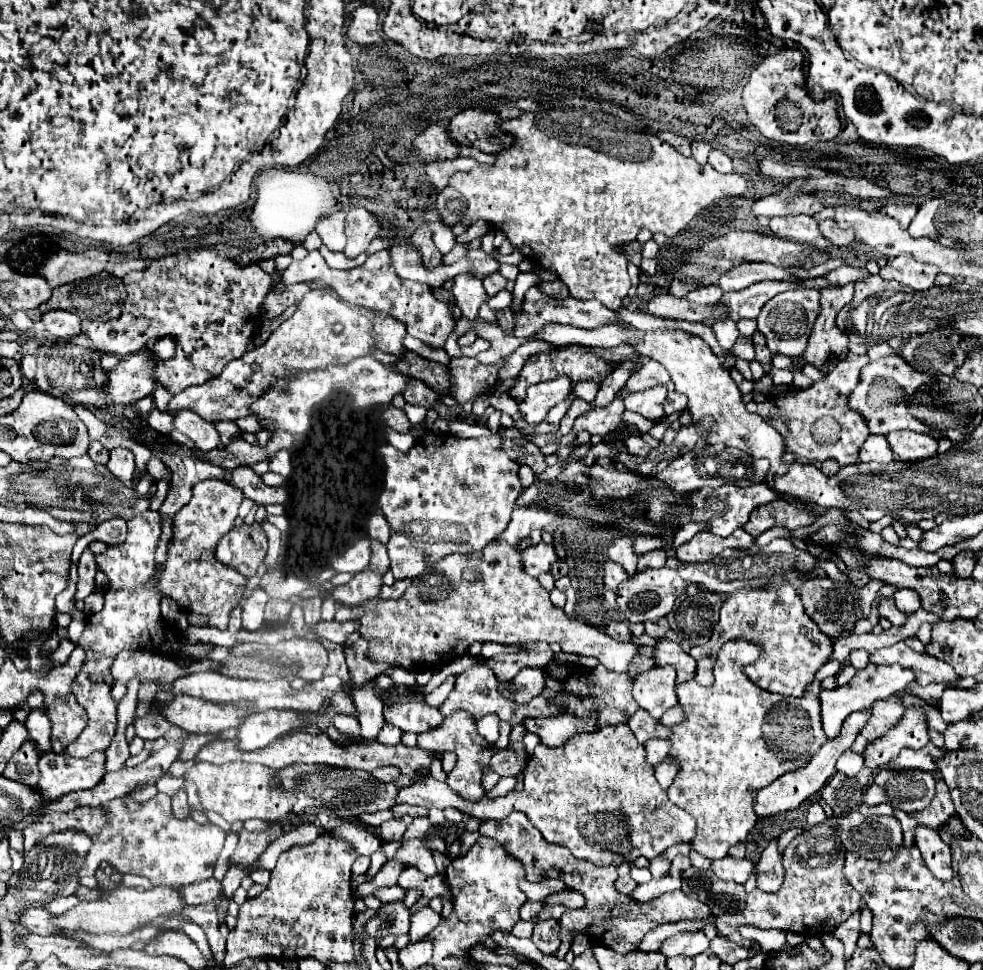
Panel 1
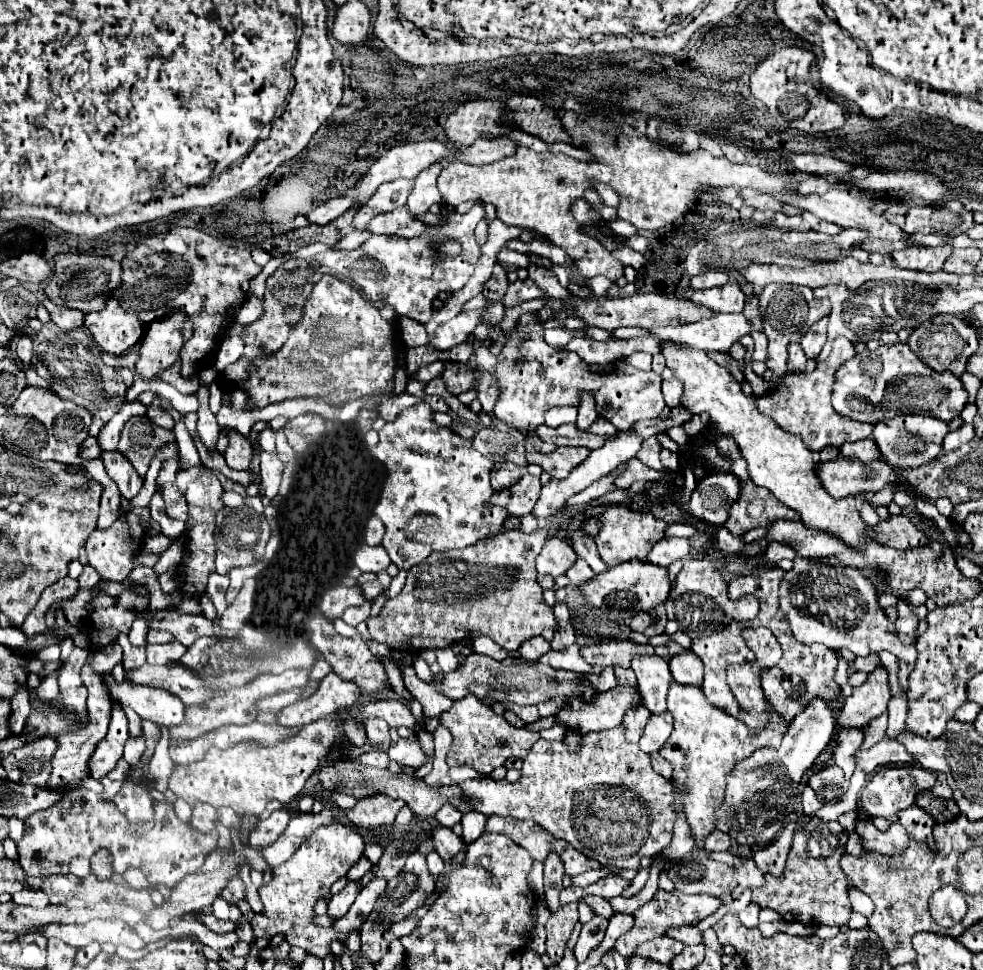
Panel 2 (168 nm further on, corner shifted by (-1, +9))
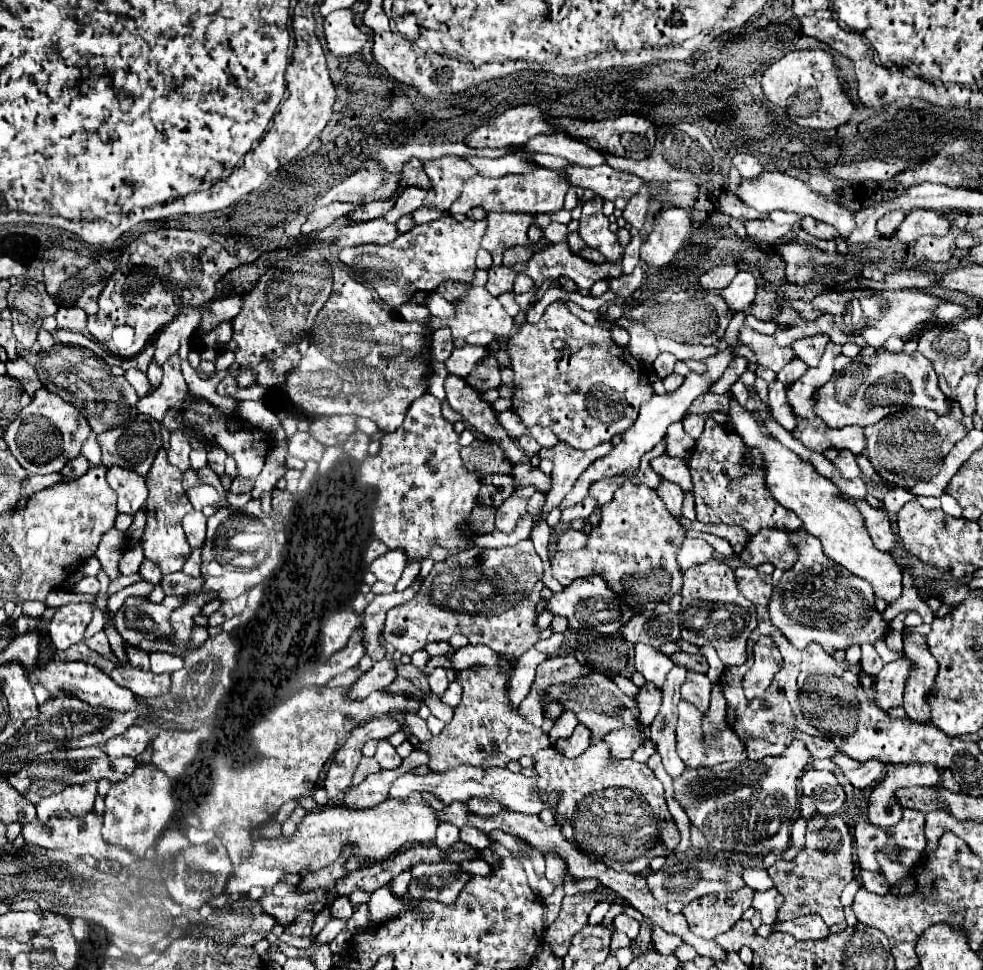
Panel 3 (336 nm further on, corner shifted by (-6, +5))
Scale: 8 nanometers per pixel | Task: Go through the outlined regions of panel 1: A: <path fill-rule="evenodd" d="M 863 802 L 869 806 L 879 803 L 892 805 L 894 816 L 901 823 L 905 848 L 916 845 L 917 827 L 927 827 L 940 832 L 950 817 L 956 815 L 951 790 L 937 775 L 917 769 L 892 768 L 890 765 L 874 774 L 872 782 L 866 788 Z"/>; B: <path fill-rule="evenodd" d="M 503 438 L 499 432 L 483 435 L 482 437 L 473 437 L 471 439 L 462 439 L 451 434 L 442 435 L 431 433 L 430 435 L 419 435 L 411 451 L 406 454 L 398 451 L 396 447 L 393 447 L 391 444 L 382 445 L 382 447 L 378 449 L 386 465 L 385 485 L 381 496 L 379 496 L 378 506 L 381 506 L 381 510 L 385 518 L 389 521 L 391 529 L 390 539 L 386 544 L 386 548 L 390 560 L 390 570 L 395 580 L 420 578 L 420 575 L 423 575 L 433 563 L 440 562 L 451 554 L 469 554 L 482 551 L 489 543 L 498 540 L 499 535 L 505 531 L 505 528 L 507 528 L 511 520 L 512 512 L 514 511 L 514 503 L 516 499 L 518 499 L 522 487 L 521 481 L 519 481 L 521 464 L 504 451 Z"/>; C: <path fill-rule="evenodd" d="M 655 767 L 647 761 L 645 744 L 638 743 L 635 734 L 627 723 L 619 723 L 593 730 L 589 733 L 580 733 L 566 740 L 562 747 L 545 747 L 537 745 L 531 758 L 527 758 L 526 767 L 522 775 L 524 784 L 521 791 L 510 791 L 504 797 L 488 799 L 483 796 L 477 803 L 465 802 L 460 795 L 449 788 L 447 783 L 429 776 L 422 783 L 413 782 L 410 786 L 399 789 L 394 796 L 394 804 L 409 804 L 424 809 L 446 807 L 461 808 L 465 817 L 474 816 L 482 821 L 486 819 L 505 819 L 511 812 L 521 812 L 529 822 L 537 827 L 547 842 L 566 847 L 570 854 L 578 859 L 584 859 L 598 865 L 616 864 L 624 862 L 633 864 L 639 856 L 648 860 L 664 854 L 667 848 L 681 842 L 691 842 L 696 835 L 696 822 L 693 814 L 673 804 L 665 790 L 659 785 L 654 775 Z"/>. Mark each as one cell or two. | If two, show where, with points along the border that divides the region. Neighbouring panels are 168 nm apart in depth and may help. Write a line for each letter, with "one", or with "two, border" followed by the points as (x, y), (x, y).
A: two, border (937, 777), (934, 794), (928, 805), (922, 810), (909, 812), (898, 807), (893, 808)
B: one
C: one

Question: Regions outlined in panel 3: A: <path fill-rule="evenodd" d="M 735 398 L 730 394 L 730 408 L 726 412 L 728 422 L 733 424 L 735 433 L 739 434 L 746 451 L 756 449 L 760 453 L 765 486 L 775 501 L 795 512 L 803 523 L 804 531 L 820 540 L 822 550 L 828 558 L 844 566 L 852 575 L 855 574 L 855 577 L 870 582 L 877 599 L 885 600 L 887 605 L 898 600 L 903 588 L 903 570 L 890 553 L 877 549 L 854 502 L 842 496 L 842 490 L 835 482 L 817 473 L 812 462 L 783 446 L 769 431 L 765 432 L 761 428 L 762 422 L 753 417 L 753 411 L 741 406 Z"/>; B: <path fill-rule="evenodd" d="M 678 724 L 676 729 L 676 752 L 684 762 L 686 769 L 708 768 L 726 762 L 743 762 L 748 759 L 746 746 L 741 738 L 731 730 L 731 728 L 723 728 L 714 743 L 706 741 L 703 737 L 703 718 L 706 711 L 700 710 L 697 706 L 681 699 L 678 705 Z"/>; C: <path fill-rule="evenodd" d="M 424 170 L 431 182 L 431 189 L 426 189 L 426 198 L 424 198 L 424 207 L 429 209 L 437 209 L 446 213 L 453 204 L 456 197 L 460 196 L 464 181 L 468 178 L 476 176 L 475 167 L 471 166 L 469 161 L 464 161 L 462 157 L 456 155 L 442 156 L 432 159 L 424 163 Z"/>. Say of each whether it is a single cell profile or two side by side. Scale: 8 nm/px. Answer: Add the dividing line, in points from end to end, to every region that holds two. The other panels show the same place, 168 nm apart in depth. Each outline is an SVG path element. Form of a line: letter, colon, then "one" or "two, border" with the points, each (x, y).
A: one
B: one
C: one

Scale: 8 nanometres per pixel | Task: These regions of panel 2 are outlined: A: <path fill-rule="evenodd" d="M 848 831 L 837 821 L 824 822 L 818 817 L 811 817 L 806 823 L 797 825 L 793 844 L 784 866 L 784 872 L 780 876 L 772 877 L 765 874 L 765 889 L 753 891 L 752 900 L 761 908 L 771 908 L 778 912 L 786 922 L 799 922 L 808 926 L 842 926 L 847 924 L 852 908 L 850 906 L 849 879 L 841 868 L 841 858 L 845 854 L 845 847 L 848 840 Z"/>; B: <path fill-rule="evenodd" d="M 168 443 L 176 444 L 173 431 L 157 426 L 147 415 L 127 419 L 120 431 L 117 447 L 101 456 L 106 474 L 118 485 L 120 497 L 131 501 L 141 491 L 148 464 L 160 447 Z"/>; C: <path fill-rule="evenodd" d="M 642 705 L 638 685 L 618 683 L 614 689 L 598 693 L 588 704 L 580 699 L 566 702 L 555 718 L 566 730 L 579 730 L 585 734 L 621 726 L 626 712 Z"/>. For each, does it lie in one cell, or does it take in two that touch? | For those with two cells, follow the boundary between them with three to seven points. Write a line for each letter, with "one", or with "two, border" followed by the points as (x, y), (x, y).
A: one
B: two, border (114, 449), (129, 463), (143, 478)
C: one

